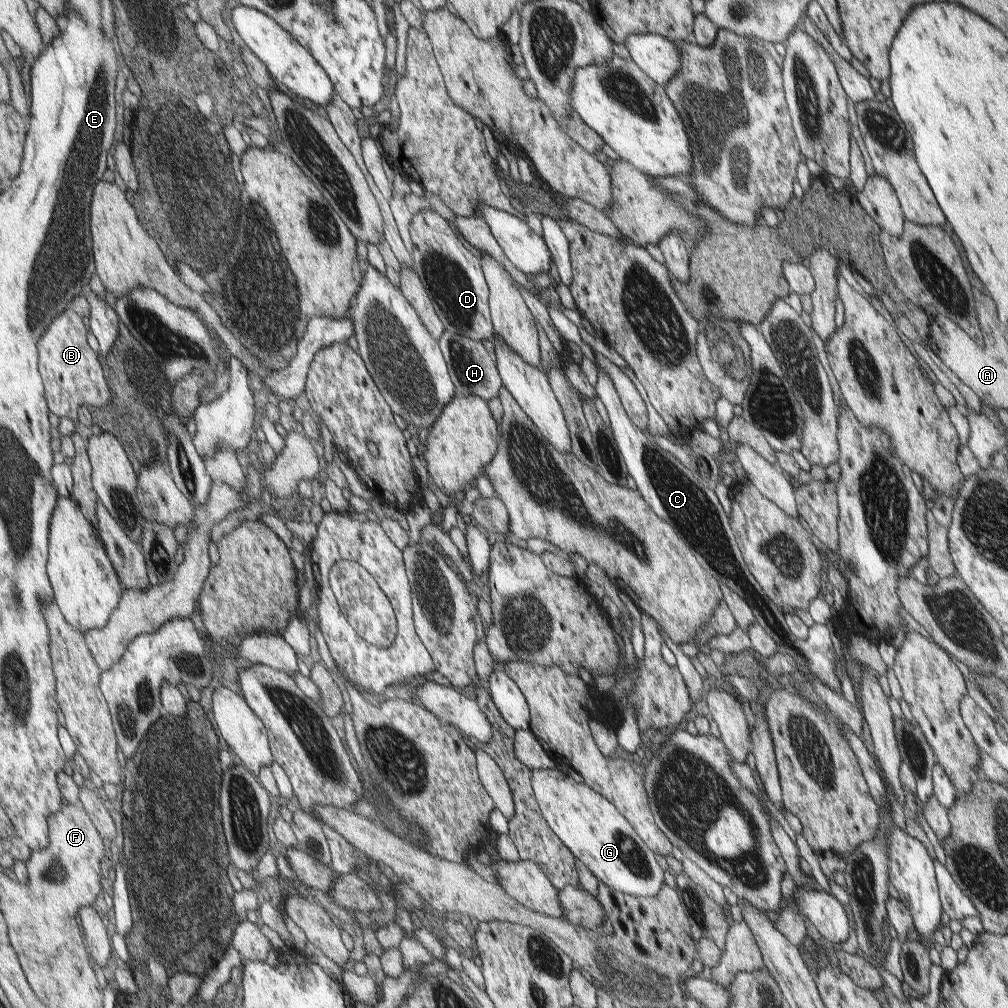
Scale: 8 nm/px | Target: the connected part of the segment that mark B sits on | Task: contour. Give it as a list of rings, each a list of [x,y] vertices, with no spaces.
[[[67,307],[67,310],[51,323],[51,330],[47,330],[47,334],[43,335],[39,350],[40,370],[43,378],[46,378],[48,406],[58,418],[71,418],[74,422],[79,418],[81,406],[103,408],[105,404],[109,404],[111,392],[97,356],[99,351],[93,342],[88,321],[81,318],[71,307]]]

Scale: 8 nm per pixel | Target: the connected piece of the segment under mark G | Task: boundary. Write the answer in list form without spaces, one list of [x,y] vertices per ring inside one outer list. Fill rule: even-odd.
[[[555,768],[532,770],[530,785],[547,826],[598,882],[634,897],[657,894],[663,882],[663,870],[630,822],[603,795],[585,783],[576,783]]]

